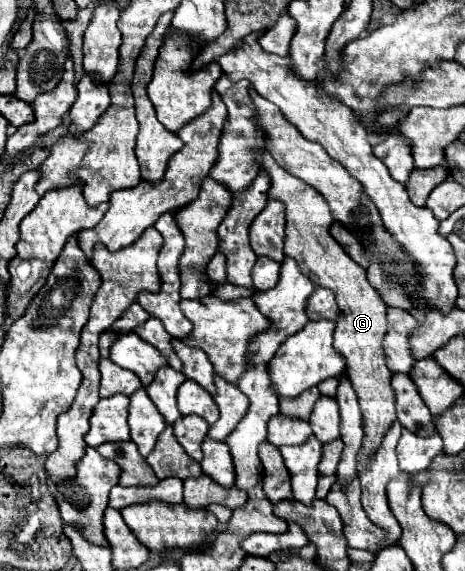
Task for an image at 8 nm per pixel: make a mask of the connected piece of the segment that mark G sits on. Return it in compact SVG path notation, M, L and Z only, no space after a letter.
M269 153L261 155L263 163L261 169L267 171L271 175L271 189L269 189L269 197L273 199L281 199L287 205L287 229L285 229L285 255L295 259L299 263L299 269L303 273L307 273L311 277L311 281L319 287L327 287L335 293L341 316L337 319L337 327L335 327L335 349L347 359L347 377L353 383L353 389L359 397L359 405L363 411L363 419L365 419L365 437L363 437L363 445L359 449L357 455L357 467L367 465L367 455L371 455L371 451L375 451L375 447L379 447L379 443L383 441L383 435L387 433L387 427L391 427L391 423L395 423L395 393L391 389L391 371L385 365L385 353L383 353L383 335L387 333L387 305L383 305L379 293L371 287L371 283L365 277L365 269L359 267L345 251L343 247L331 237L329 227L333 223L331 211L327 207L327 201L321 199L321 195L307 187L307 183L303 183L301 179L289 175L283 167L279 167L275 163L275 159Z

